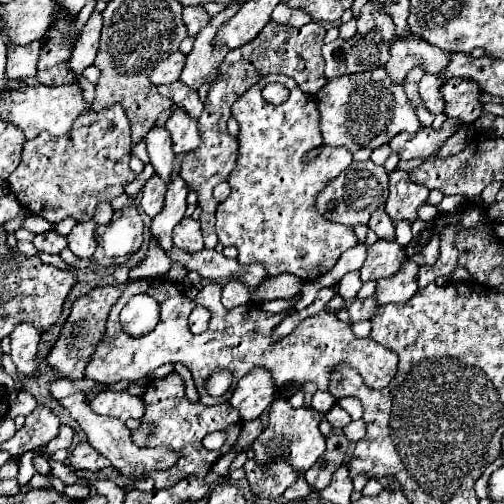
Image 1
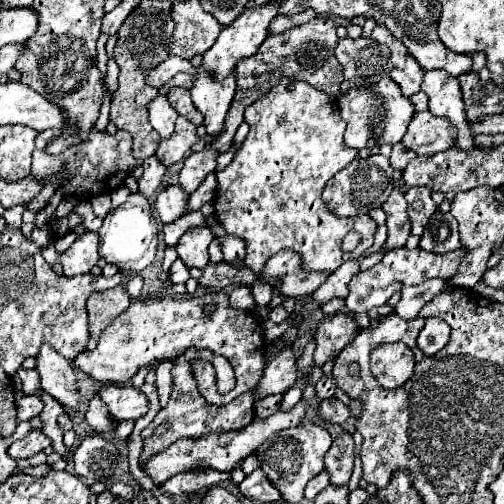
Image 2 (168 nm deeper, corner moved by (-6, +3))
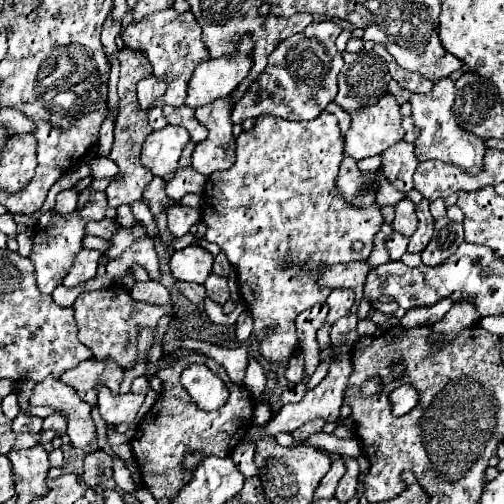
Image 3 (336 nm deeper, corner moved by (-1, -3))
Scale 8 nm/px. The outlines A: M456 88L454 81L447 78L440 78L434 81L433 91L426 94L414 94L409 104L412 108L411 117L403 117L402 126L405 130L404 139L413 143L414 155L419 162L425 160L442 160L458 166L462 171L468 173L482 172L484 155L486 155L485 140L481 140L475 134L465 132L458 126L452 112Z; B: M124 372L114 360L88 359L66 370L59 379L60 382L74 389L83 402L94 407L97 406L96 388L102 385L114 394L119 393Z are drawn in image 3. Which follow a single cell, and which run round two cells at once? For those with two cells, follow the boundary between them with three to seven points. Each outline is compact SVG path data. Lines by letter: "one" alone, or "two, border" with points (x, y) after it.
A: two, border (410, 117), (419, 129), (413, 142)
B: one

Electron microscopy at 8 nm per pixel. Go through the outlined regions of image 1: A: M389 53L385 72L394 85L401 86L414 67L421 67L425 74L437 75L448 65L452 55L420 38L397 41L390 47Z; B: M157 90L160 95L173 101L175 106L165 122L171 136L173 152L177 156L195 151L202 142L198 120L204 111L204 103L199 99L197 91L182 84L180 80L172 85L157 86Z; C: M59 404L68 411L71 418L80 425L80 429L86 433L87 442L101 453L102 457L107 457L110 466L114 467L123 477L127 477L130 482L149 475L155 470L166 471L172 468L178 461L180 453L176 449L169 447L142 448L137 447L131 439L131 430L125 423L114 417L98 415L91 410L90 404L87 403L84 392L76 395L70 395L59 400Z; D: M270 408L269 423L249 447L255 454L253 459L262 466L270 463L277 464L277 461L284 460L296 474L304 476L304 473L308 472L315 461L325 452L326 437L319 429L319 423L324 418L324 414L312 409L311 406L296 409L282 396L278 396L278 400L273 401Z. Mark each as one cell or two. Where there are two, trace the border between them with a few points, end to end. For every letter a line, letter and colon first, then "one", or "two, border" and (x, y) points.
A: one
B: two, border (175, 107), (179, 107), (187, 115), (197, 120)
C: one
D: one

